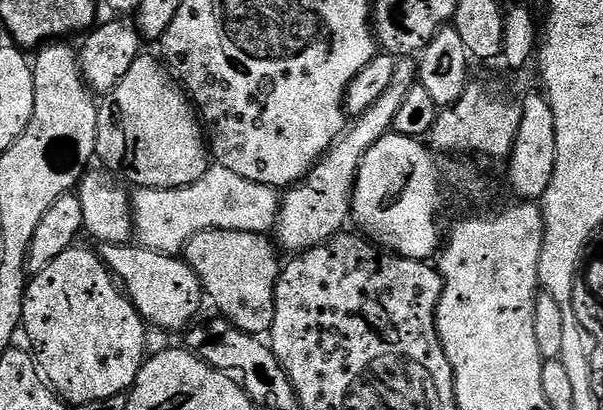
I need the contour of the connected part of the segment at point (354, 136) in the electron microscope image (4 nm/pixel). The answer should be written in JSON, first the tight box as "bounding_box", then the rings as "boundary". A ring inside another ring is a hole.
{"bounding_box":[276,56,419,251],"boundary":[[[410,56],[399,57],[394,67],[392,84],[388,84],[384,96],[380,96],[380,100],[376,100],[376,104],[372,104],[368,112],[357,115],[346,133],[322,155],[309,174],[281,195],[276,223],[276,242],[283,251],[311,250],[312,247],[334,237],[345,227],[342,225],[351,217],[350,199],[354,196],[354,181],[368,148],[372,148],[376,140],[393,131],[396,112],[400,112],[400,104],[404,104],[408,92],[417,85],[419,85],[418,62]]]}

